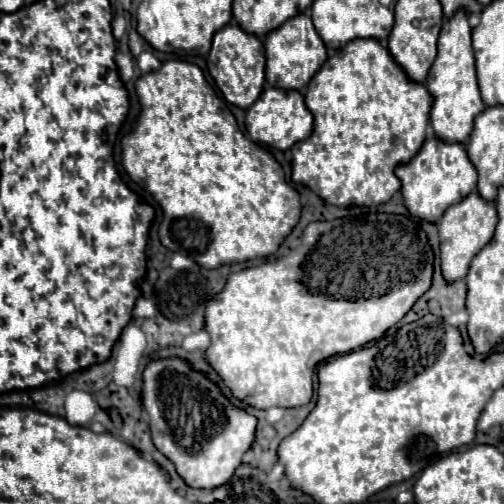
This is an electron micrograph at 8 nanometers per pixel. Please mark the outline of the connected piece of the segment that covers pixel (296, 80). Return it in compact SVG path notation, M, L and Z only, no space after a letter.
M297 14L289 18L281 28L267 34L265 40L265 56L267 56L267 68L265 68L265 80L273 88L287 88L287 90L301 90L309 84L309 80L317 74L321 64L327 60L327 50L313 28L311 16Z

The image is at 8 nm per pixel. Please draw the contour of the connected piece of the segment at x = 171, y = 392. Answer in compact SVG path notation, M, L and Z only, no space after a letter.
M185 358L151 360L143 370L141 402L149 416L153 444L193 488L223 486L255 440L257 418L233 406L221 388Z

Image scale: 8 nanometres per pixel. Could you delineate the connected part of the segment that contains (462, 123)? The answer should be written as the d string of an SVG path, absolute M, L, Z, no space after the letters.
M465 8L457 10L443 22L437 44L437 58L429 70L425 86L435 100L431 108L431 126L435 134L445 142L465 142L473 130L473 120L485 110L485 102L481 100L477 86L469 12Z

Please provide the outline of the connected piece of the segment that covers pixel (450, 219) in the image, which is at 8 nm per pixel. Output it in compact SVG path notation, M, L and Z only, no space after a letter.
M471 192L467 198L447 208L447 212L439 222L439 240L441 240L441 268L443 268L443 276L449 282L467 276L473 256L493 238L497 220L499 216L495 204L481 198L479 192Z

